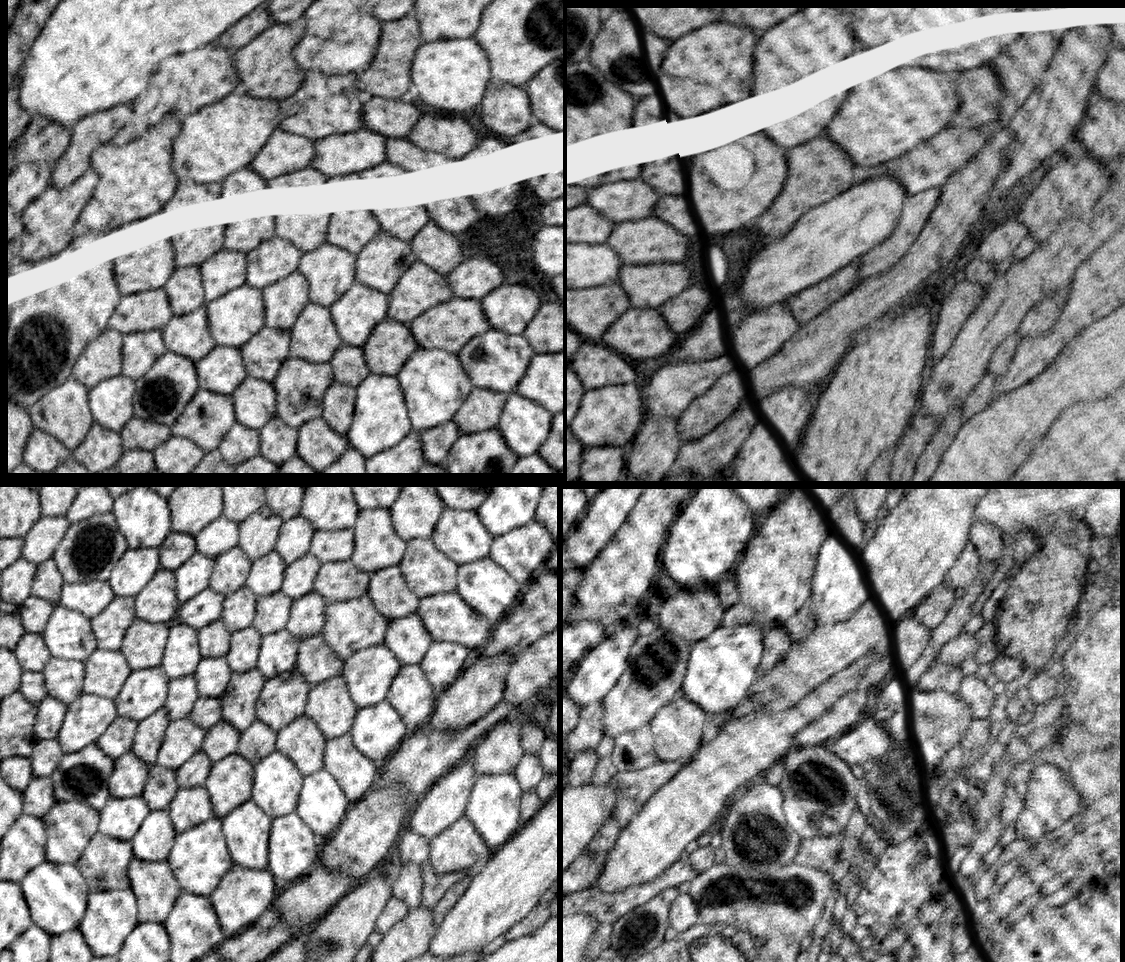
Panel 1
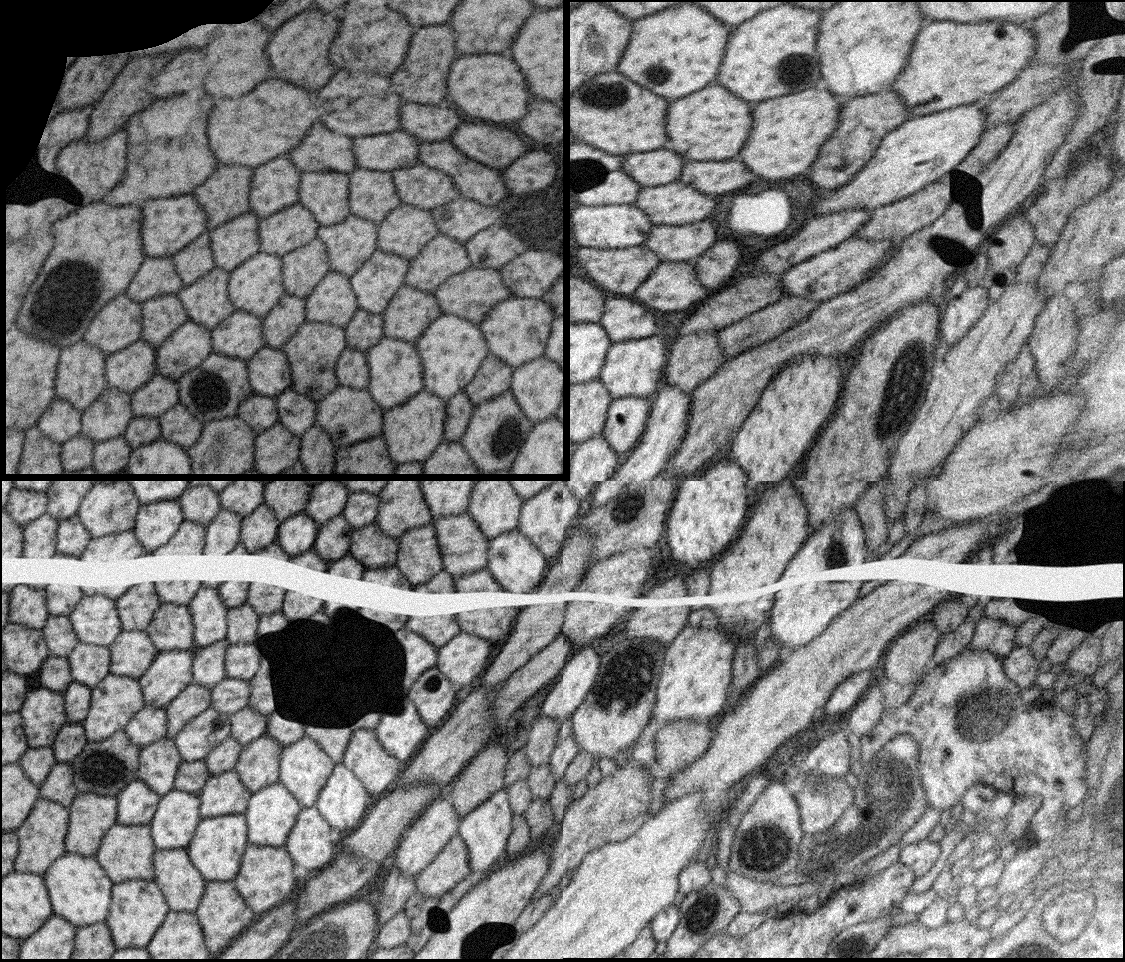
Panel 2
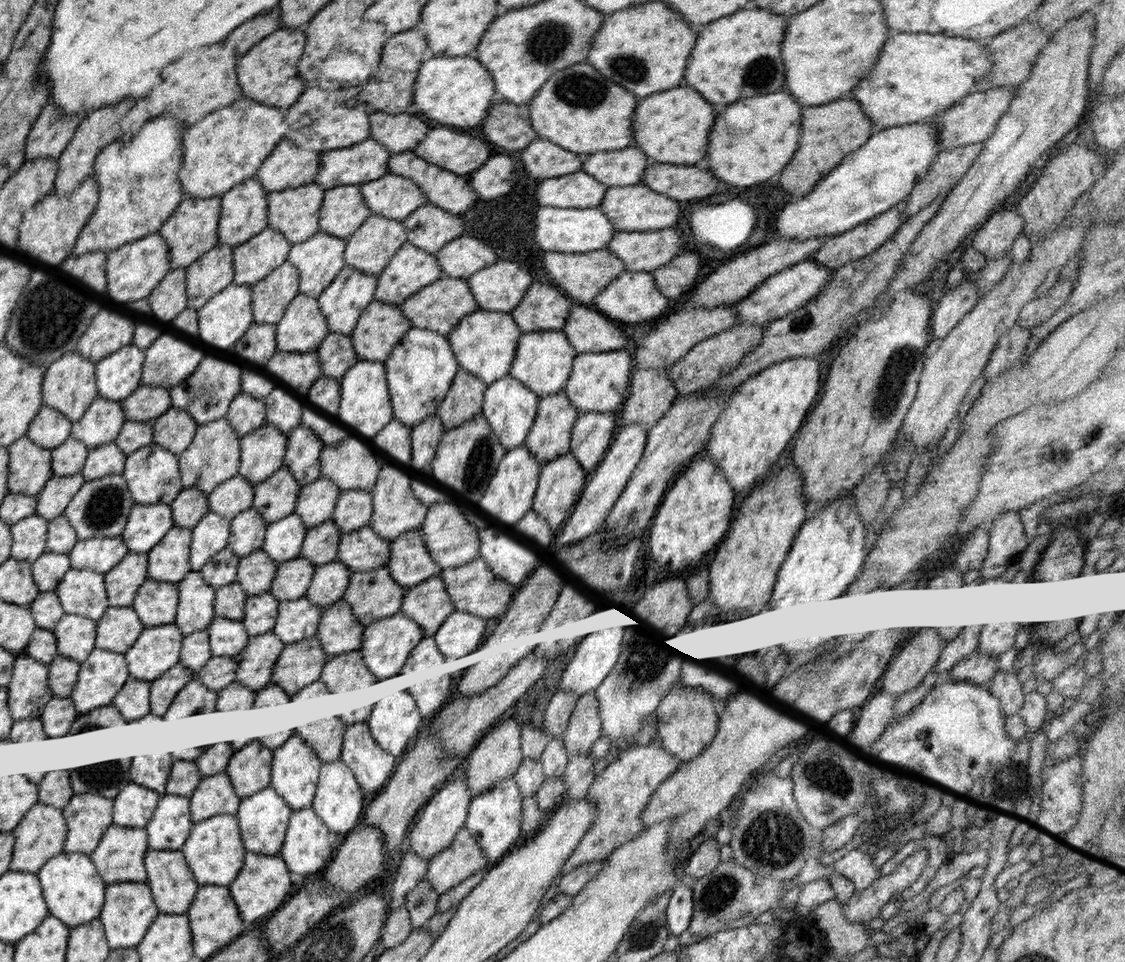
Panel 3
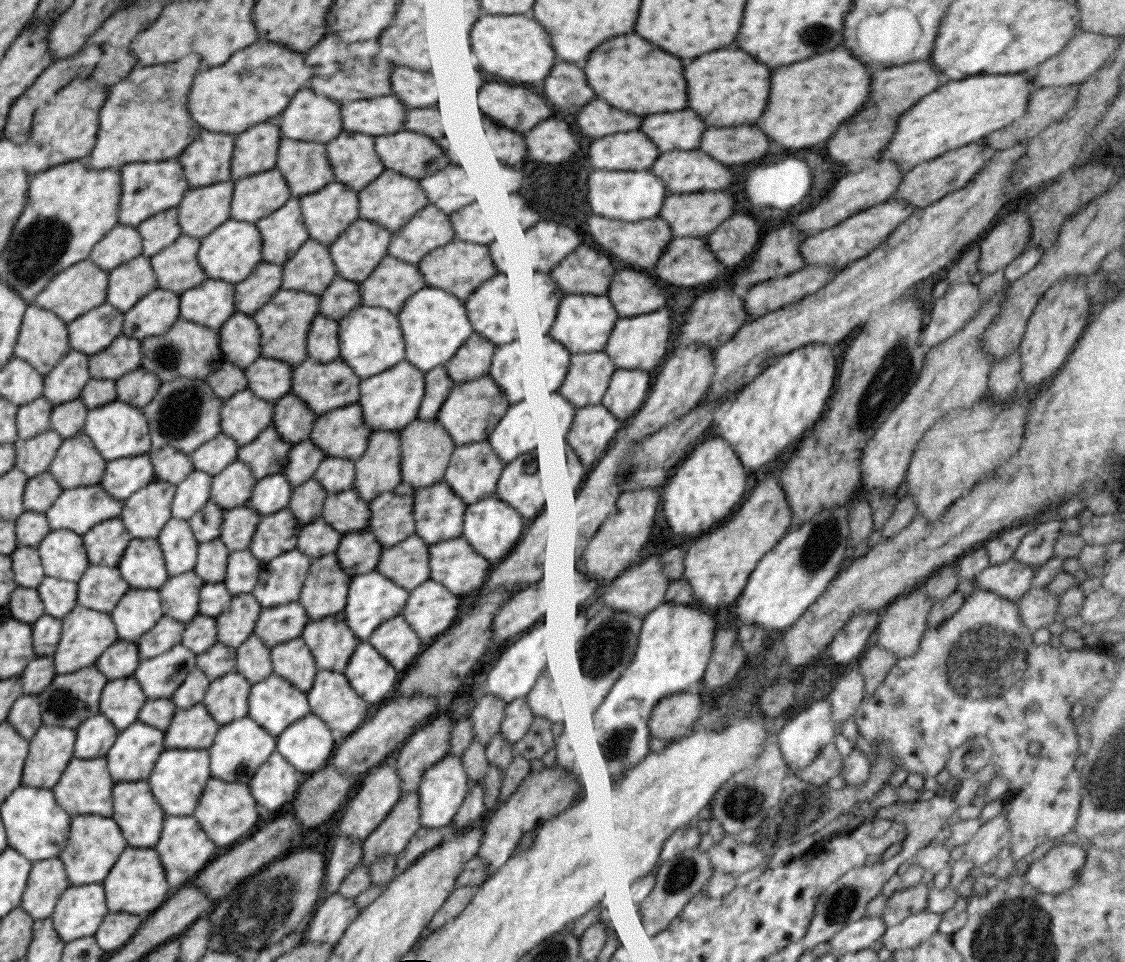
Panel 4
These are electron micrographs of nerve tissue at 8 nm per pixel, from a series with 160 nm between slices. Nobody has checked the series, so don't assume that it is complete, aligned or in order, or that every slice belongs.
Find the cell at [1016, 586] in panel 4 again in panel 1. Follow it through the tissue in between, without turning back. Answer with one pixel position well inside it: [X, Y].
[939, 676]

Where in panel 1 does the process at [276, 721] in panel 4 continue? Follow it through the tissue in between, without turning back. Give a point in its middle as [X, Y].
[277, 781]

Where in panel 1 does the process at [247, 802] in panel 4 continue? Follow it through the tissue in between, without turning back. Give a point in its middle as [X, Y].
[244, 893]

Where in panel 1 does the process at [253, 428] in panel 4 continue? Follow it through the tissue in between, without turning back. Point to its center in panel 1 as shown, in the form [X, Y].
[243, 495]

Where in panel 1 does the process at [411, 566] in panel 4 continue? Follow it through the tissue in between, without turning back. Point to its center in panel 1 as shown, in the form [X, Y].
[408, 637]

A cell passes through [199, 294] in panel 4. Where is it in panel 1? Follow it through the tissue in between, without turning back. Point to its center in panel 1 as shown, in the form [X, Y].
[223, 372]

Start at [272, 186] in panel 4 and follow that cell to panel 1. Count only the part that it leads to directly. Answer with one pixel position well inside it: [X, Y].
[269, 262]

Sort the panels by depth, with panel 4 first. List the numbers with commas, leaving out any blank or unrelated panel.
4, 2, 3, 1

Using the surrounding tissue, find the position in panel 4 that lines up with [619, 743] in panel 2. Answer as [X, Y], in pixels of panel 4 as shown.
[605, 698]

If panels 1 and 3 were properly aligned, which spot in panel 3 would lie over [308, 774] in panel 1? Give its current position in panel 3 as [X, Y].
[315, 766]

